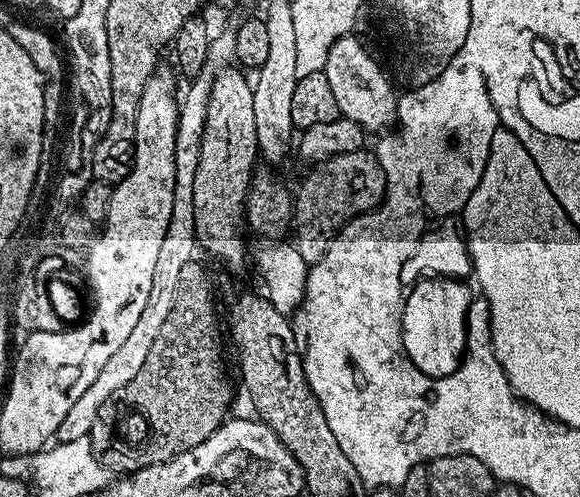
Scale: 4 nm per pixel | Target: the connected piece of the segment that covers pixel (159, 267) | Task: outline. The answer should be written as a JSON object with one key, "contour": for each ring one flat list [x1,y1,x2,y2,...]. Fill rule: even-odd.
{"contour":[[205,69,190,83,191,86,184,92,179,102,179,115,177,116,177,132,175,133,175,183,173,184,173,212,169,216,169,228,165,228,165,240,161,240,161,249,157,251,157,265,153,268,153,288,149,292,149,300,133,332,121,343,121,348,109,356,105,368,97,372,93,384,81,392,80,398,69,408,65,420,61,420,61,428,57,428,54,436,56,443,77,440,88,437,93,428,93,420,97,420,97,412,101,412,101,404,117,392,117,388,125,388,133,376,145,364,145,356,149,356,149,348,157,336,161,324,173,309,173,296,177,296,177,280,181,268,189,264,196,257,197,239,195,237,195,209,193,208,193,179,197,177,197,160,201,158,201,136,205,132,205,112,209,112,209,92,213,88,213,74]]}

